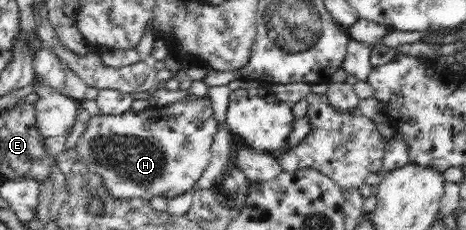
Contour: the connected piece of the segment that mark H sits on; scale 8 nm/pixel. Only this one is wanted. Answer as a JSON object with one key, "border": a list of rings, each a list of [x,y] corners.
{"border":[[[190,94],[185,100],[165,108],[147,107],[139,113],[128,110],[116,115],[89,117],[88,127],[75,148],[82,156],[83,164],[90,171],[101,175],[110,195],[118,199],[151,199],[155,195],[164,195],[170,199],[184,191],[196,189],[194,183],[200,179],[200,175],[210,163],[216,129],[218,123],[214,118],[209,98],[198,98]]]}

